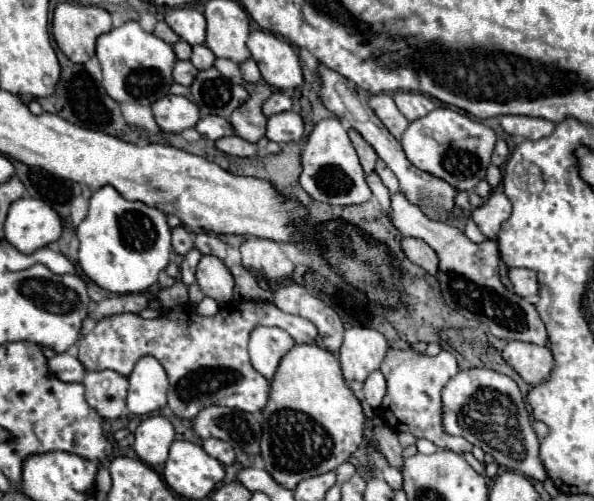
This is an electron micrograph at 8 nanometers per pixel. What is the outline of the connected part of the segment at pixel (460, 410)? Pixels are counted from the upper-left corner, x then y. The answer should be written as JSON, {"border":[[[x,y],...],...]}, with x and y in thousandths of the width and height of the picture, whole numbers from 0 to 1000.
{"border":[[[830,737],[773,741],[746,776],[746,852],[756,868],[776,868],[810,892],[830,916],[897,960],[918,960],[921,944],[907,916],[907,872],[894,852],[891,812],[870,764]]]}

